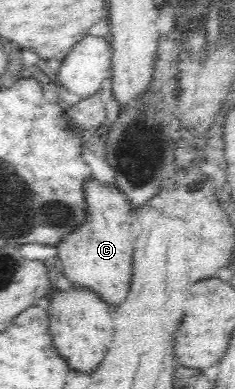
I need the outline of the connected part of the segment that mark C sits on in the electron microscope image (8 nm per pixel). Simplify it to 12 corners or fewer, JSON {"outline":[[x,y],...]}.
{"outline":[[84,180],[86,216],[56,244],[65,277],[124,302],[132,276],[127,196]]}

